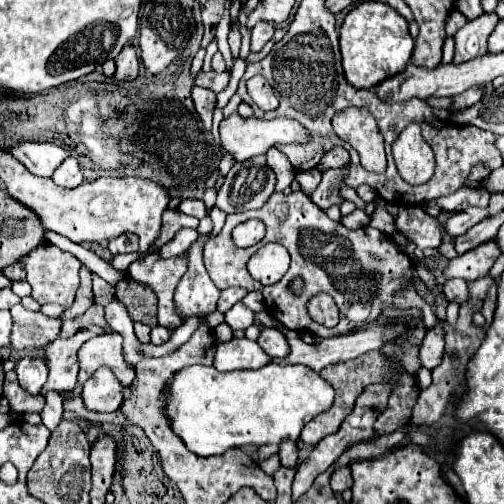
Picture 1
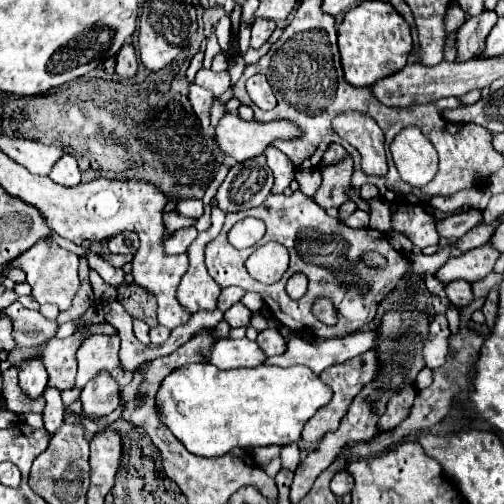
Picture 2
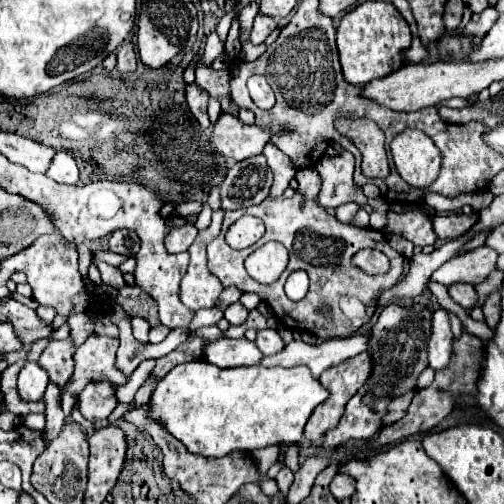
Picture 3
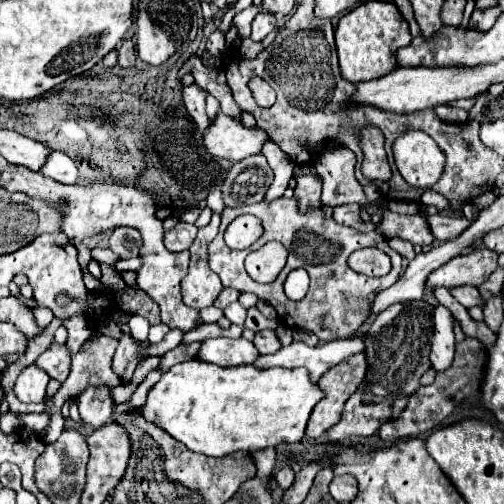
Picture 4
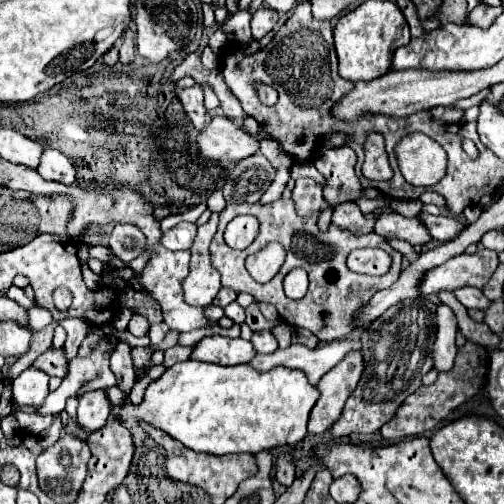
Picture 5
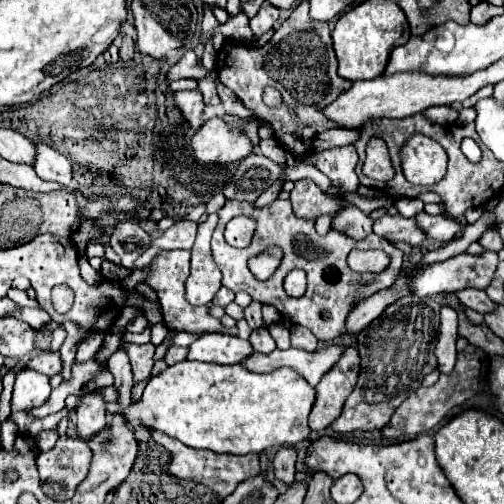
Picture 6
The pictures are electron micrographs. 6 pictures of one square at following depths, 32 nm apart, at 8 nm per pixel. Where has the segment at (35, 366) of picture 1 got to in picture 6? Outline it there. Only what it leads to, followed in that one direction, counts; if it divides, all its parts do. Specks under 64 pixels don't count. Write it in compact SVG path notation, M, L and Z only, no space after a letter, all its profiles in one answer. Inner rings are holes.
M30 368L22 370L14 382L12 412L42 406L46 402L46 398L50 396L50 392L52 390L48 384L48 376L44 376L40 372L32 372Z

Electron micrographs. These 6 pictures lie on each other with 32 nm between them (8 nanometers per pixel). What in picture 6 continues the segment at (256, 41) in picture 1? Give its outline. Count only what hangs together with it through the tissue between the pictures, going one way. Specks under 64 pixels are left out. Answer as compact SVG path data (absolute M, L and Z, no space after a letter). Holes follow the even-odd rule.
M262 4L262 8L256 12L256 16L250 20L250 28L254 32L254 38L260 38L270 28L274 28L276 20L280 16L278 8L270 8L270 4Z

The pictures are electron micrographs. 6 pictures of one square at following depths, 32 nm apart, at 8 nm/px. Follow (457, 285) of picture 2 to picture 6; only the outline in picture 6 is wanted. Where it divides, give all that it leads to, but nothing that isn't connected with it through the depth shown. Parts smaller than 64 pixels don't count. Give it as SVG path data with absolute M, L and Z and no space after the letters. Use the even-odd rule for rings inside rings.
M464 288L460 292L456 292L458 300L466 306L466 308L472 308L472 310L478 310L482 314L490 312L496 304L484 294L484 290L476 290L476 288Z

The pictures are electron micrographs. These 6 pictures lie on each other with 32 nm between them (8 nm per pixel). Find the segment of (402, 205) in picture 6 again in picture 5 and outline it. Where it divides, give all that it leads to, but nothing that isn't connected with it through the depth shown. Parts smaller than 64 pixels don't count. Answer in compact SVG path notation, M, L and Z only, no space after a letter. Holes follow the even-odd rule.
M392 200L390 208L402 216L418 216L420 214L420 200Z

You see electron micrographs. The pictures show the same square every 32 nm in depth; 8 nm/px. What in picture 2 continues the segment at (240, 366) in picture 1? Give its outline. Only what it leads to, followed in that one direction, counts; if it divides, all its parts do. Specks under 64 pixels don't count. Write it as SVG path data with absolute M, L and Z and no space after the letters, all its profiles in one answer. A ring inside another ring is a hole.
M248 338L242 340L216 340L212 346L210 362L220 370L234 370L234 368L256 368L264 364L266 354L260 346Z

